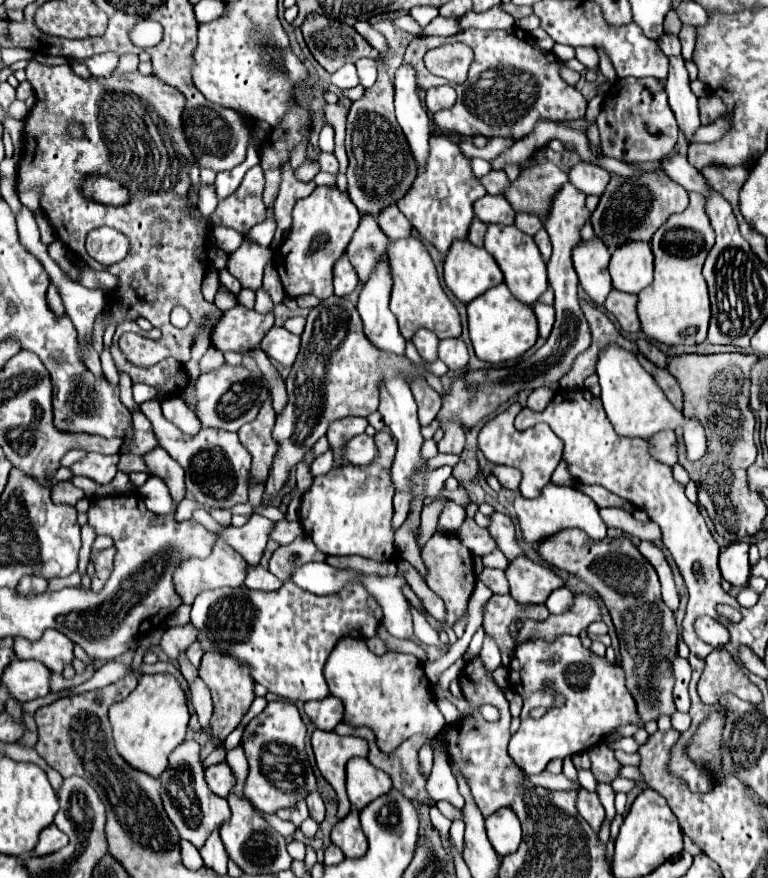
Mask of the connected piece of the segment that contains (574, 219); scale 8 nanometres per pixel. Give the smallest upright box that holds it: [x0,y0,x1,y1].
[438,182,590,454]

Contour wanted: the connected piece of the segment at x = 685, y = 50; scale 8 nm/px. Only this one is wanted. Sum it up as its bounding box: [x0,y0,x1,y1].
[680,26,696,60]

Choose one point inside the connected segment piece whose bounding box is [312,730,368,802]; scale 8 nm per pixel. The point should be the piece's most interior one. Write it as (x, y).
(332, 752)

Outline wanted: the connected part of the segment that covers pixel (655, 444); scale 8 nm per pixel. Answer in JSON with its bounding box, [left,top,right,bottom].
[650,432,678,466]

